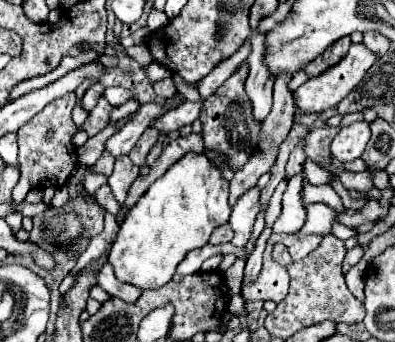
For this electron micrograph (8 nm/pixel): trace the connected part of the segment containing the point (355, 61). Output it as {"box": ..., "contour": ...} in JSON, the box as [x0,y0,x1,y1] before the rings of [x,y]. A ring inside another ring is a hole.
{"box":[293,45,377,113],"contour":[[[351,45],[347,57],[343,57],[343,63],[337,63],[337,67],[331,67],[331,71],[325,71],[323,75],[317,75],[315,79],[309,79],[307,83],[303,83],[295,93],[293,93],[293,101],[297,111],[301,113],[323,113],[325,109],[335,107],[343,97],[347,97],[353,87],[365,77],[367,69],[377,61],[377,57],[363,45]]]}

